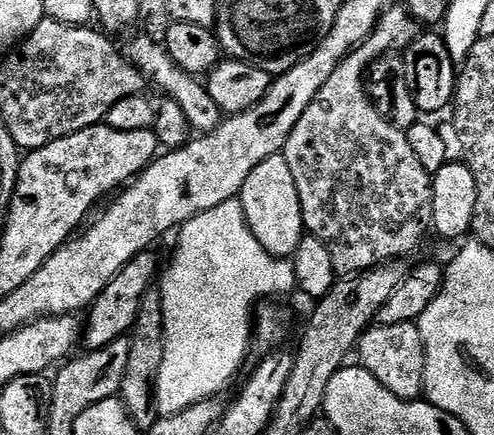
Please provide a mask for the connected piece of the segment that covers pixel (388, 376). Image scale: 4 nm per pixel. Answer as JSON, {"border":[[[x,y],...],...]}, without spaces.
{"border":[[[413,321],[395,325],[375,324],[358,339],[356,346],[357,364],[369,371],[374,378],[392,395],[401,401],[417,401],[423,396],[424,383],[424,343],[420,331]]]}

